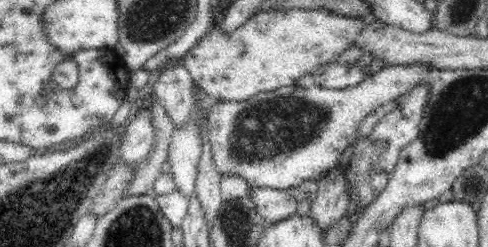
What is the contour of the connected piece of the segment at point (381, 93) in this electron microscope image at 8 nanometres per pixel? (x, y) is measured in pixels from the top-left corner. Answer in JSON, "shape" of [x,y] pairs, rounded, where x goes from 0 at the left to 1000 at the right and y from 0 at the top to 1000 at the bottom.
{"shape":[[[863,259],[850,267],[789,267],[773,296],[760,300],[760,312],[748,316],[740,336],[732,344],[701,360],[684,364],[670,360],[650,340],[641,336],[639,344],[594,344],[570,352],[559,368],[531,372],[527,385],[518,385],[502,409],[453,409],[436,425],[426,449],[426,490],[428,502],[428,575],[432,575],[432,611],[434,611],[434,648],[445,680],[449,704],[457,709],[488,709],[496,717],[506,749],[512,757],[537,757],[537,761],[559,761],[568,769],[590,769],[592,761],[607,761],[625,733],[633,729],[652,729],[664,700],[682,672],[691,668],[695,636],[703,628],[707,603],[717,595],[732,567],[732,526],[740,490],[748,482],[760,449],[789,425],[799,409],[816,401],[822,381],[828,381],[832,368],[838,368],[844,352],[857,348],[863,332],[883,328],[893,291],[887,275],[875,275],[863,267]]]}

